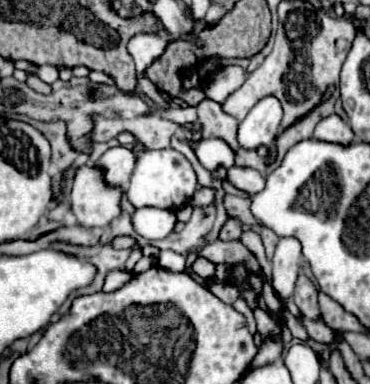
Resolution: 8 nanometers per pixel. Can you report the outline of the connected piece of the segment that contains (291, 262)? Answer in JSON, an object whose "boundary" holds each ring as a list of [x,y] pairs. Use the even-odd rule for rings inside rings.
{"boundary":[[[285,237],[279,241],[273,257],[273,275],[271,285],[281,301],[293,295],[295,279],[299,273],[299,259],[301,259],[301,245],[293,237]]]}

